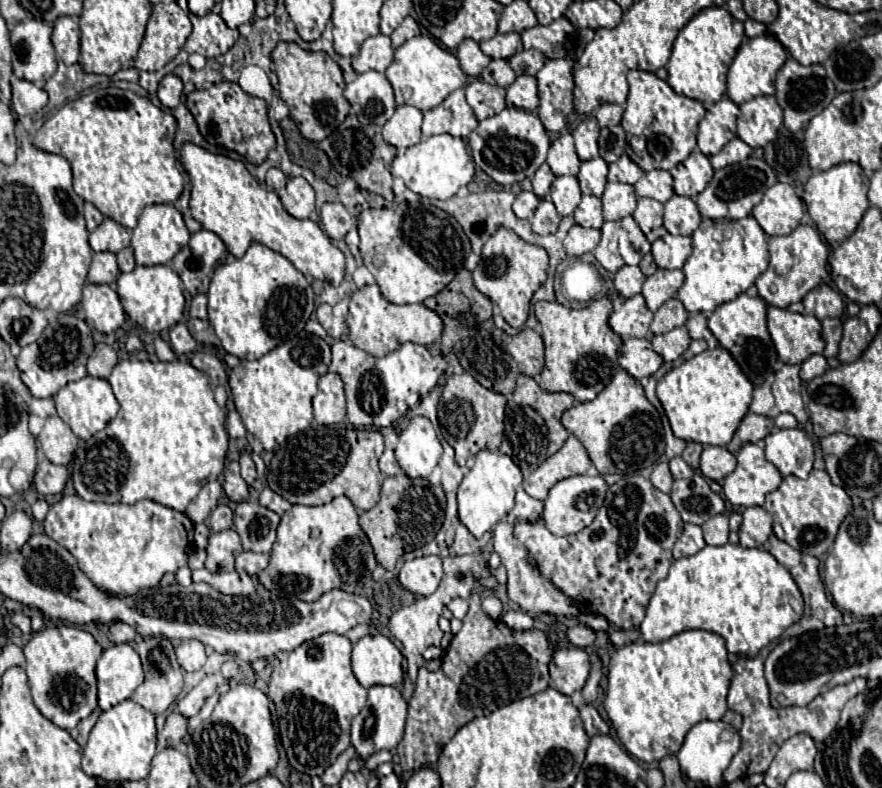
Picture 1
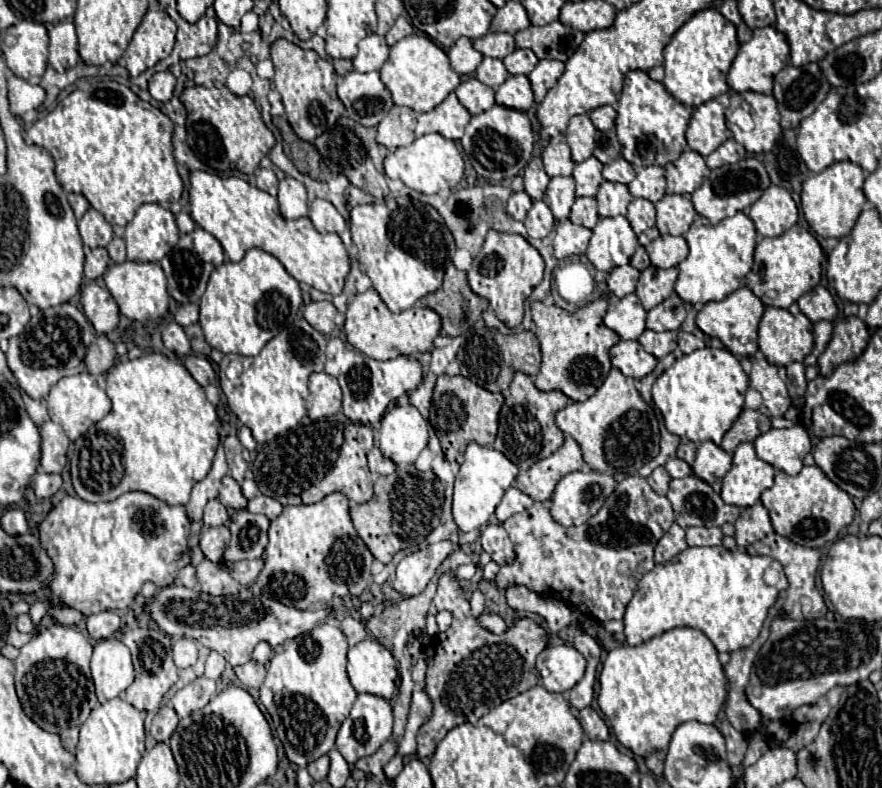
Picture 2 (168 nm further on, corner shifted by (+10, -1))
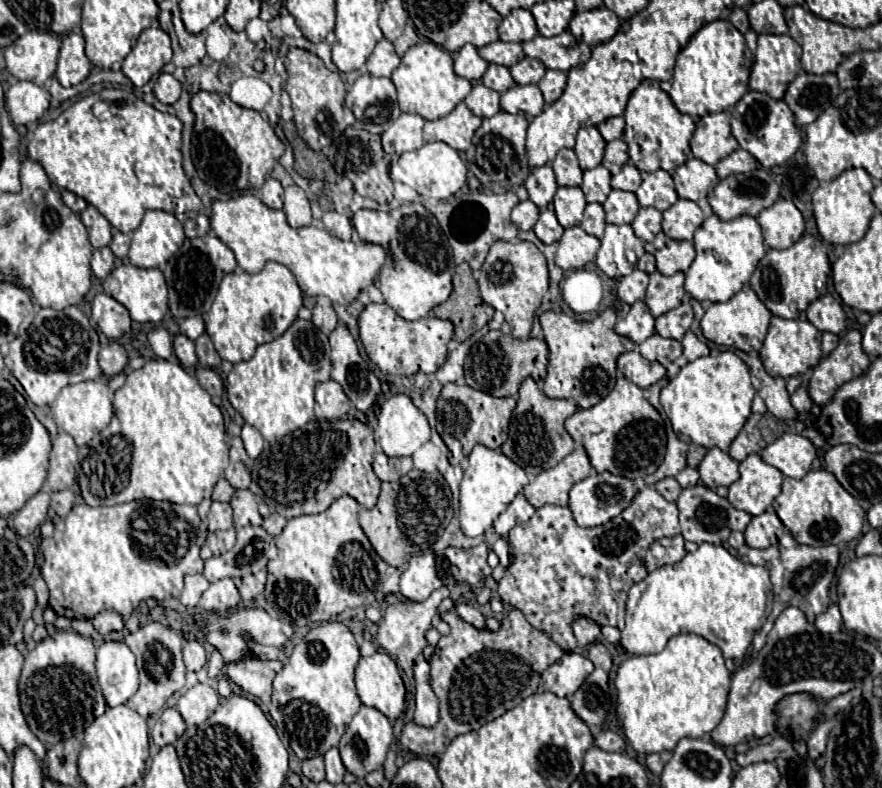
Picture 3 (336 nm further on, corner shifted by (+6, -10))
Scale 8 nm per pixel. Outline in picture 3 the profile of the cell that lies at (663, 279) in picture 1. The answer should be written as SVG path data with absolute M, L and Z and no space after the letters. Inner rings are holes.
M654 271L650 275L650 285L646 289L644 303L648 305L650 313L654 317L660 317L662 313L674 309L680 305L684 291L684 273L674 273L670 277Z

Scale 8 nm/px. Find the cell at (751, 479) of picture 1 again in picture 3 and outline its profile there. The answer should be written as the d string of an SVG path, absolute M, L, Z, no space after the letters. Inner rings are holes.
M748 455L740 463L740 479L730 485L728 501L750 515L760 515L780 495L782 473L766 465L760 455Z

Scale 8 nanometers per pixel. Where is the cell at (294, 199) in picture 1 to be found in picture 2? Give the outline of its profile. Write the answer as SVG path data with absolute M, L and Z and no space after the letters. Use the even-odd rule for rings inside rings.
M284 178L280 180L278 188L278 202L280 202L280 212L284 218L296 220L308 214L308 202L306 202L306 188L302 182L296 182L294 178Z

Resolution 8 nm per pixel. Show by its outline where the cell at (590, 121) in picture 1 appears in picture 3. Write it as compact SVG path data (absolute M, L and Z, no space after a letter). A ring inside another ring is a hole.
M582 127L576 135L576 147L574 153L578 155L580 169L594 169L602 163L606 141L602 139L600 131L596 127Z

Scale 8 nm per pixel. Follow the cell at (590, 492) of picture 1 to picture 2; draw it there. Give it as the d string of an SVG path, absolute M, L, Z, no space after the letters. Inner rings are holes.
M596 470L570 472L552 494L552 518L562 526L580 526L602 508L614 488L614 476Z

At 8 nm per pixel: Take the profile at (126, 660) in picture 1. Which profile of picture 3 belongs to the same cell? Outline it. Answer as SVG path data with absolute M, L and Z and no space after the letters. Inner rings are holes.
M106 641L96 653L96 671L106 705L126 703L138 691L136 659L126 643Z

